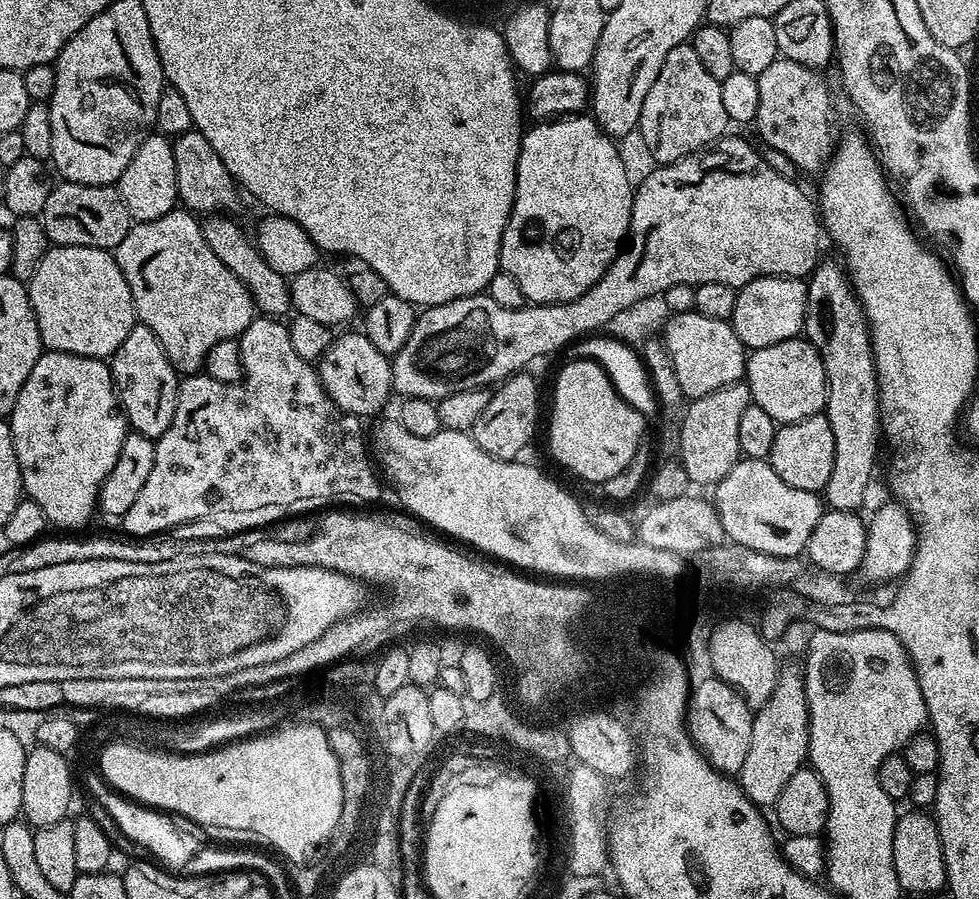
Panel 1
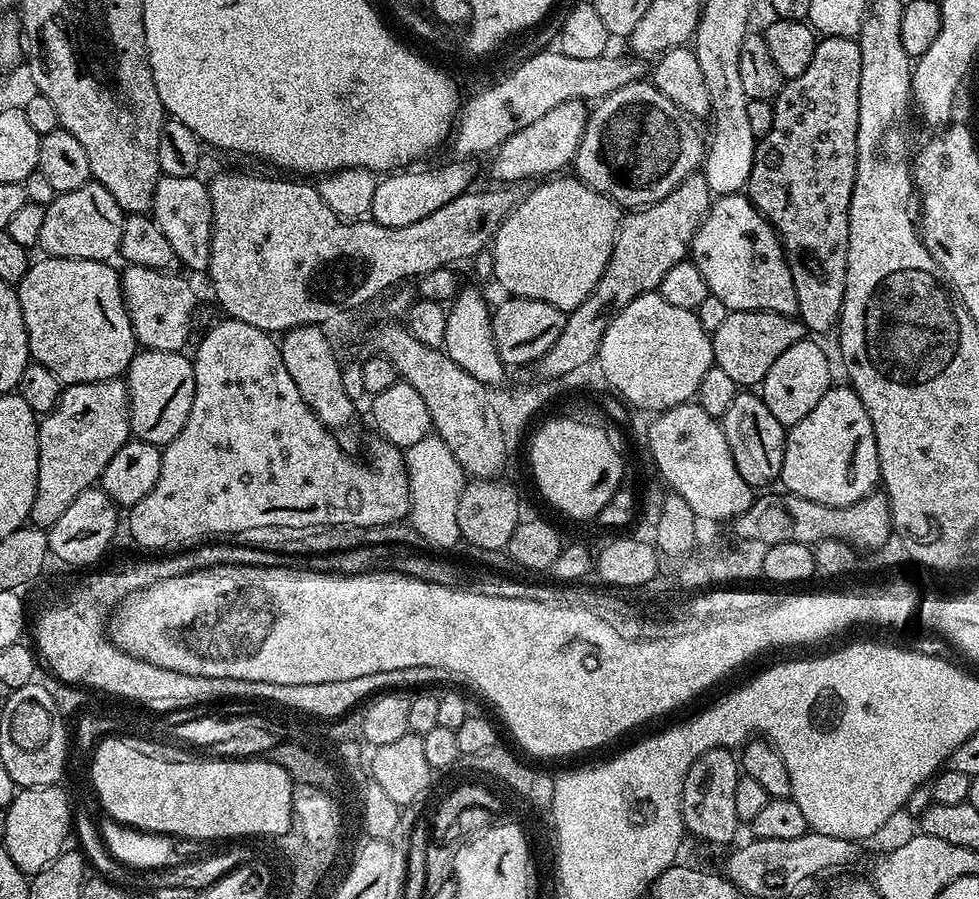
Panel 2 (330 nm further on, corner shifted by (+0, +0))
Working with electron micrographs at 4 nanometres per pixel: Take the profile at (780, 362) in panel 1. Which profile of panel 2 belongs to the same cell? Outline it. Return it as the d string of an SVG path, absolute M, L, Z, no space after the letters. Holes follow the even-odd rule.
M811 339L794 342L790 350L785 350L774 362L774 366L770 366L764 383L758 388L770 414L774 414L774 418L778 418L778 422L785 426L802 422L802 418L806 418L806 414L810 414L810 410L818 406L822 394L826 394L826 390L833 383L827 354Z

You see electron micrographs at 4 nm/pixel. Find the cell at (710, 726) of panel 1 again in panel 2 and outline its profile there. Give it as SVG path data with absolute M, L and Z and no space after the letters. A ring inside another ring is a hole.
M725 747L711 748L692 763L684 779L684 802L680 812L684 816L685 829L708 844L730 843L736 836L736 827L742 824L738 810L734 810L734 790L738 790L742 769L737 757L732 755Z

